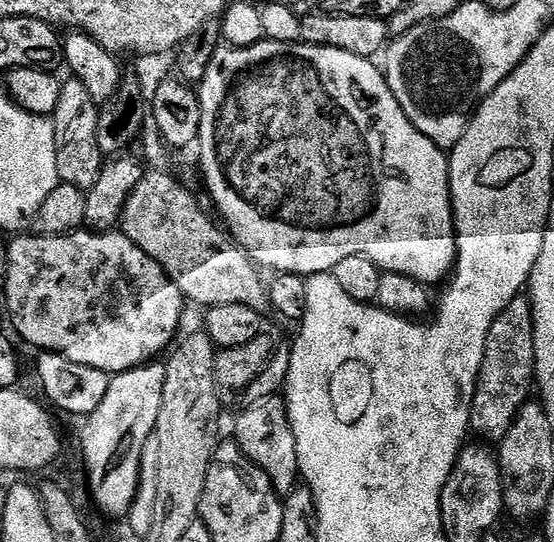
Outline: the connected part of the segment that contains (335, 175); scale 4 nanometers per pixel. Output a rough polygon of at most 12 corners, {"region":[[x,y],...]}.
{"region":[[341,48],[215,51],[199,170],[256,267],[455,268],[451,167]]}

